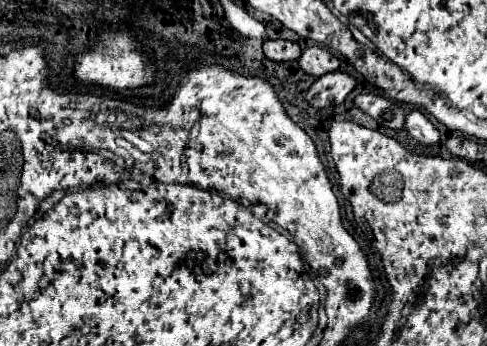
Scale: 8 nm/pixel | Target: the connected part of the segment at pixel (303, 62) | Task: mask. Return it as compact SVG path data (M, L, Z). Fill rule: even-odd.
M307 47L299 57L299 67L313 77L321 77L325 73L337 71L339 65L341 61L329 49L323 47Z

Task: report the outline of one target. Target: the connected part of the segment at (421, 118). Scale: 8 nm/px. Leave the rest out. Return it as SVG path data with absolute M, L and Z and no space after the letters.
M411 109L405 113L405 129L419 141L419 143L437 143L439 131L433 127L433 123L419 111Z

